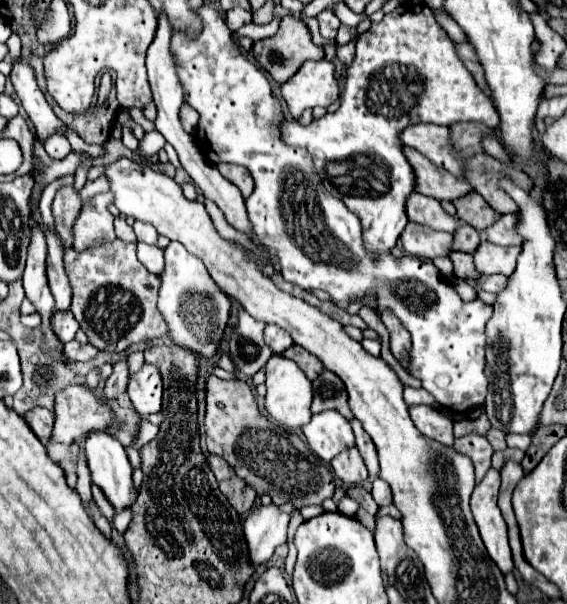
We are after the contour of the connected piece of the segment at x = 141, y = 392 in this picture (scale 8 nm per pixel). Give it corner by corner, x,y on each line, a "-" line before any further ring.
144,365
136,375
128,381
128,395
134,409
140,415
160,413
162,409
162,377
160,371
152,365

